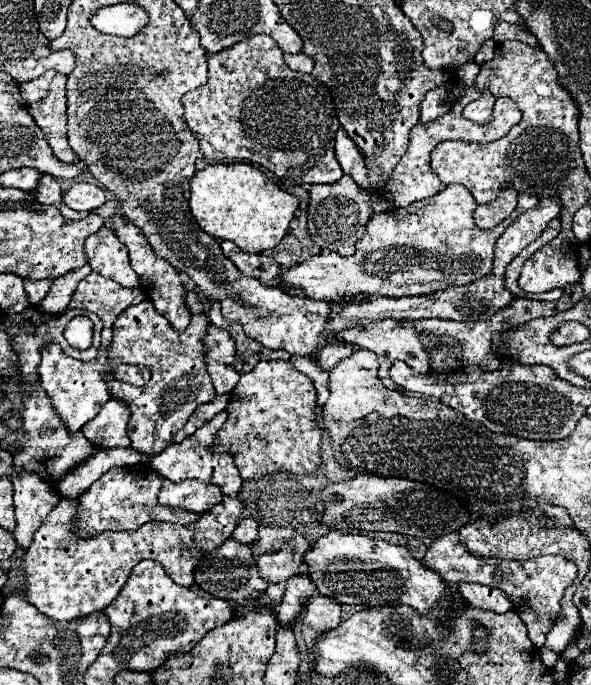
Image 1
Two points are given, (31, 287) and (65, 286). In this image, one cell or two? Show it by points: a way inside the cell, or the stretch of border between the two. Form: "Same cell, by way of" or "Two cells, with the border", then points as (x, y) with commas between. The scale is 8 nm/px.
Two cells, with the border (38, 306), (46, 298), (46, 295), (50, 290), (51, 284), (53, 283), (53, 280)

